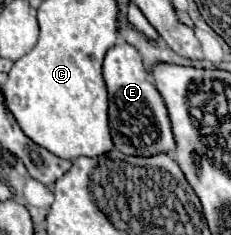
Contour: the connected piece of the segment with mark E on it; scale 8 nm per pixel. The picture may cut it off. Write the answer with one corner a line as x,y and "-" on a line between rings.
118,43
108,49
104,59
104,81
108,89
108,123
112,143
124,155
158,155
172,153
176,141
172,135
168,109
162,95
156,91
150,73
142,65
142,57
136,47
128,43

